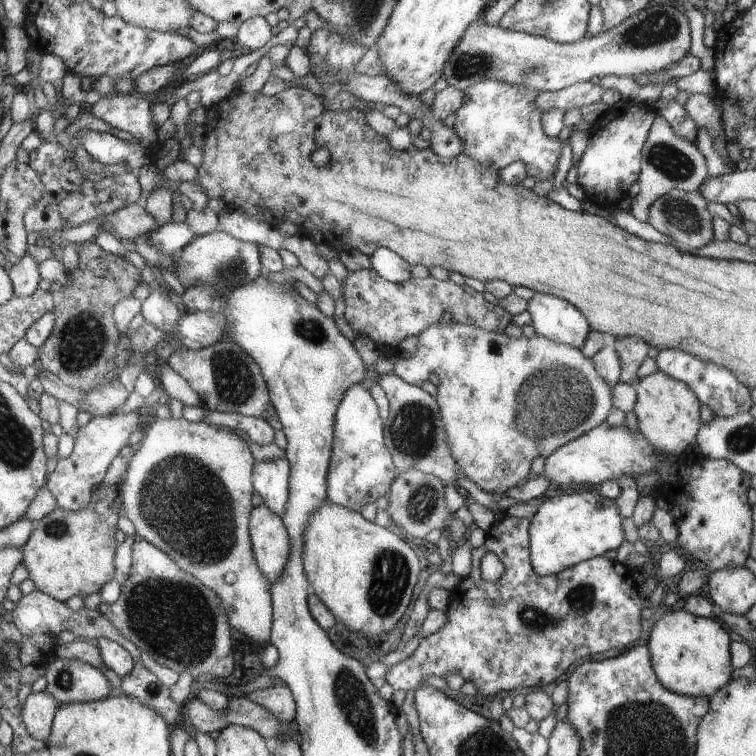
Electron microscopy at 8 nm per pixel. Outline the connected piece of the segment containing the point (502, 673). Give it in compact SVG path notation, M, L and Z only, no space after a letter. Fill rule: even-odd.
M506 514L501 520L494 521L488 531L486 531L486 542L482 548L475 548L472 551L471 556L471 572L467 577L463 578L460 583L455 586L451 592L453 598L450 603L449 610L446 611L448 615L448 622L434 634L426 636L424 639L420 639L419 647L415 652L408 657L404 662L388 666L386 668L385 680L394 690L415 690L422 686L422 682L428 676L450 676L450 672L456 672L460 674L466 682L471 681L484 696L494 696L498 692L510 692L518 690L519 688L534 688L534 686L548 686L552 685L552 682L556 682L574 662L578 662L580 658L590 658L590 656L596 656L596 654L604 654L608 650L624 650L628 648L632 642L638 640L638 636L642 634L642 624L640 624L640 612L644 608L656 607L652 604L649 599L642 600L640 596L636 598L636 582L632 578L632 572L630 567L617 562L616 560L607 560L603 555L600 557L594 557L582 561L580 564L576 564L572 568L566 568L565 571L558 572L558 574L546 575L543 577L539 574L532 565L532 553L529 551L529 527L532 526L531 520L524 517L510 517ZM486 552L492 552L500 558L500 562L504 564L504 576L496 582L488 582L480 576L480 558L486 554Z

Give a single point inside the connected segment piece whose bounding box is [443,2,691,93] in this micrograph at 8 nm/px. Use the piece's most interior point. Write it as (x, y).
(658, 36)

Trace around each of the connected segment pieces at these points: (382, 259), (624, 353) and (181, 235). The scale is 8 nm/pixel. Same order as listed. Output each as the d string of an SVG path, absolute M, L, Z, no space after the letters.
M378 248L370 260L372 269L384 280L394 284L404 284L412 278L413 265L388 248Z
M635 336L618 337L614 340L614 350L621 357L620 380L624 384L630 385L638 378L638 368L648 356L648 342Z
M171 221L159 226L156 230L146 234L154 248L166 253L166 256L174 257L184 246L195 239L192 228L187 223L175 223Z

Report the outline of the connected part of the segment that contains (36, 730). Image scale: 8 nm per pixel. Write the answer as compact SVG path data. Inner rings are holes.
M46 691L32 692L22 706L21 718L26 730L38 740L47 740L52 734L53 719L60 704Z

